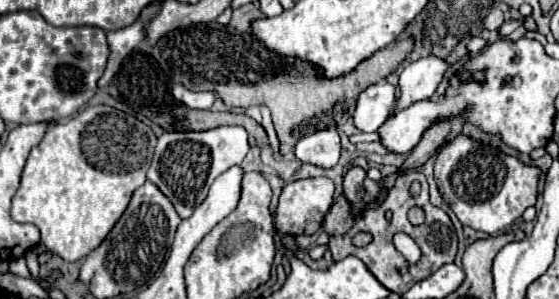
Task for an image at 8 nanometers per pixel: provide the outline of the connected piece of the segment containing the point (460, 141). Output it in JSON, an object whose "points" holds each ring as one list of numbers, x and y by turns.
{"points":[[461,133,449,143,443,143,433,157,435,181,443,201,463,225,469,225,475,231,493,235,511,225,537,201,537,185,541,179,541,169,537,165,525,165,517,157,505,155,497,147,469,135]]}

